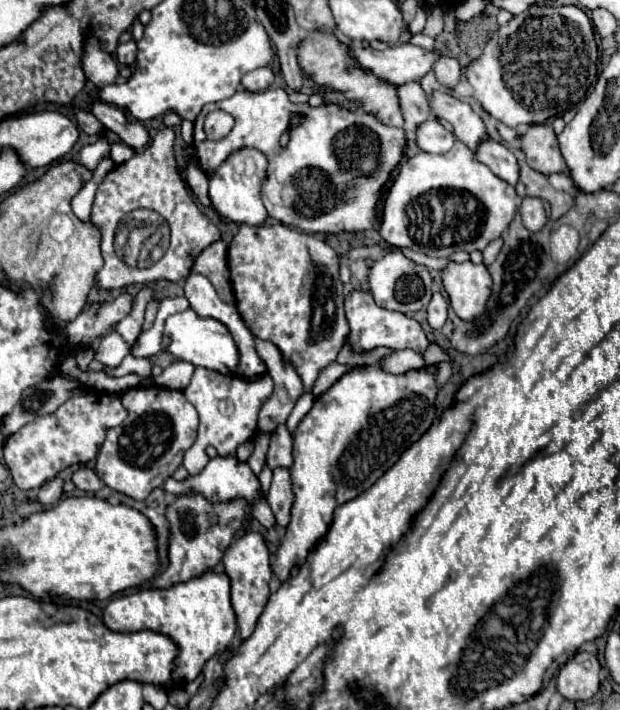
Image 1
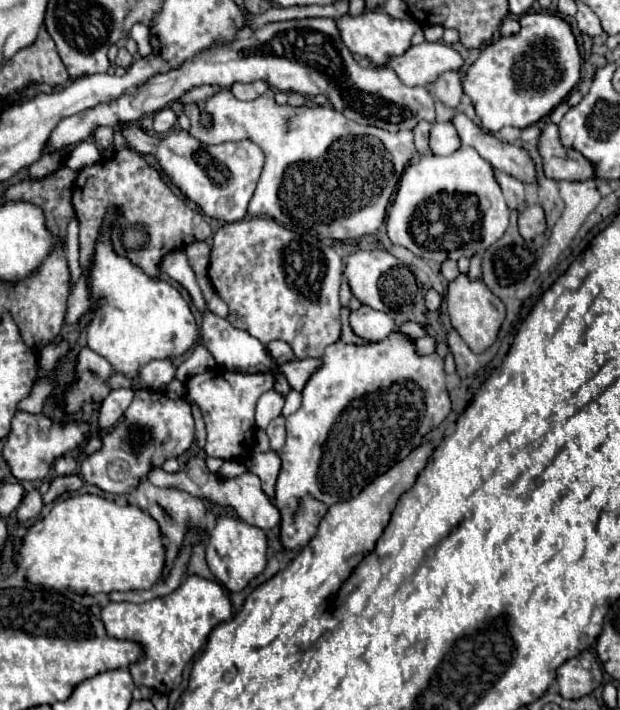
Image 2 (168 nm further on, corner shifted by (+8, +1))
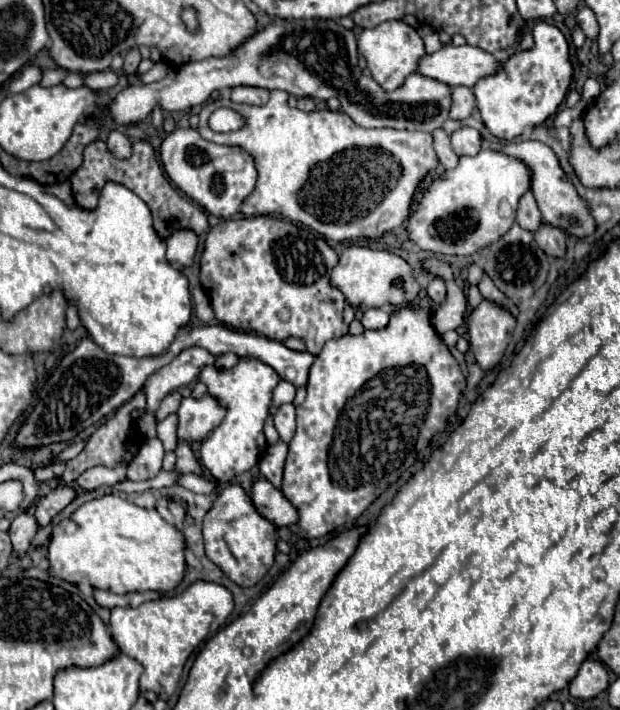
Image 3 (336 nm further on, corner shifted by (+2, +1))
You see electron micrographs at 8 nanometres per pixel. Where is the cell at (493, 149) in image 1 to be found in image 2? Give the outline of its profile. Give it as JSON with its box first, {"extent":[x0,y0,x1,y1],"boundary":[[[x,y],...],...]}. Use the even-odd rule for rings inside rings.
{"extent":[495,170,525,210],"boundary":[[[495,170],[495,176],[497,176],[497,182],[499,182],[499,186],[501,186],[503,194],[505,194],[507,206],[511,210],[519,210],[525,204],[525,188],[523,188],[523,184],[517,178],[513,178],[509,174],[503,174],[499,170]]]}

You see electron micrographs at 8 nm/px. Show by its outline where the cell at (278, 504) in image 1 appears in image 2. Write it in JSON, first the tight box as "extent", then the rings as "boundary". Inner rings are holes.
{"extent":[245,452,281,498],"boundary":[[[261,452],[261,454],[251,454],[245,462],[247,470],[255,476],[259,476],[263,492],[273,498],[275,496],[275,482],[281,470],[281,458],[277,452]]]}

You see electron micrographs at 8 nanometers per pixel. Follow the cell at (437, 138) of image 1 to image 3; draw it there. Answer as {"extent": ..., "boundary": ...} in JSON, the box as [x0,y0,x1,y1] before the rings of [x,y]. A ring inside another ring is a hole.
{"extent":[451,126,481,156],"boundary":[[[463,126],[451,134],[451,148],[457,156],[475,156],[481,150],[481,134],[475,128]]]}

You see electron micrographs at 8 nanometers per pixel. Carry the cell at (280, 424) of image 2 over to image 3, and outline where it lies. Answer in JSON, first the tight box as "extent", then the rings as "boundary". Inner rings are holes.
{"extent":[275,404,295,442],"boundary":[[[285,404],[279,408],[279,412],[275,414],[275,430],[279,432],[279,438],[283,442],[291,442],[293,434],[295,434],[295,406],[293,404]]]}

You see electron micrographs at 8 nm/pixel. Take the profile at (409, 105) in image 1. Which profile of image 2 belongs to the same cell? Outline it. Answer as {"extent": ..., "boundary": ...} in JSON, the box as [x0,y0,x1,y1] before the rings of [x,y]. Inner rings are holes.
{"extent":[413,122,431,154],"boundary":[[[419,122],[417,128],[413,130],[415,132],[415,146],[417,146],[419,154],[431,154],[431,150],[429,150],[429,130],[431,130],[429,122]]]}

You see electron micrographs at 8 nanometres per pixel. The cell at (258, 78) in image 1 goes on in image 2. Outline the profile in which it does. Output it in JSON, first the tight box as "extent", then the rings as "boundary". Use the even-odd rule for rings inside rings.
{"extent":[231,82,269,100],"boundary":[[[251,82],[251,84],[233,84],[231,92],[239,100],[255,100],[259,98],[269,86],[265,82]]]}

